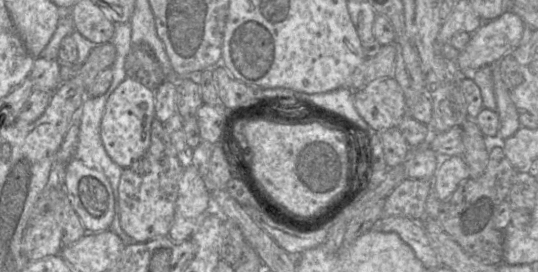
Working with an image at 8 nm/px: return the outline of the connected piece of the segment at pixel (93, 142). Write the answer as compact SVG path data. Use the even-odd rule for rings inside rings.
M118 55L116 61L114 61L113 67L113 80L109 89L103 95L98 97L86 97L81 106L81 118L79 123L79 137L75 150L75 157L82 161L86 166L94 168L102 172L110 181L113 189L114 202L115 202L115 216L110 226L110 230L116 233L124 242L125 246L136 243L130 236L128 236L120 225L120 208L119 208L119 183L123 169L118 166L107 154L103 142L101 139L100 128L101 121L105 111L105 106L108 98L114 92L114 90L121 84L127 77L124 64L126 57Z

